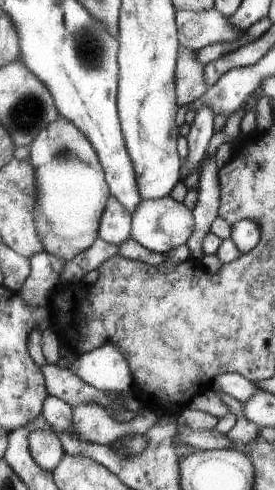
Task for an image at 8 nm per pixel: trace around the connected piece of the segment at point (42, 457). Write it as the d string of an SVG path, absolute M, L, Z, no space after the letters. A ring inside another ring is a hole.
M52 429L36 430L29 435L29 450L33 460L42 469L51 472L61 462L62 444Z

